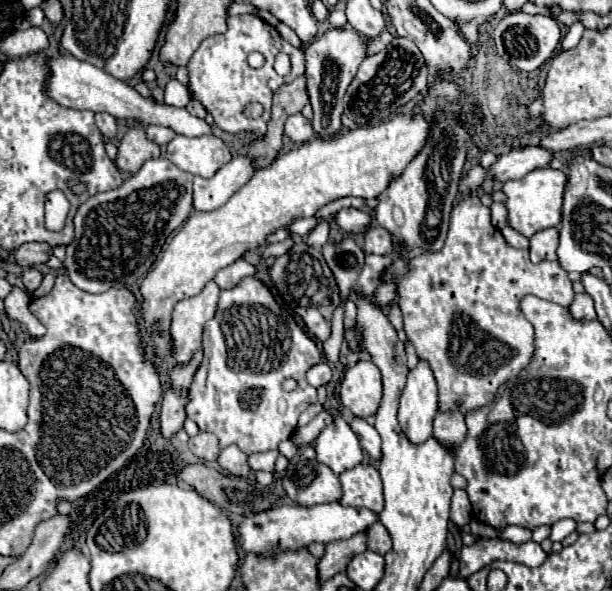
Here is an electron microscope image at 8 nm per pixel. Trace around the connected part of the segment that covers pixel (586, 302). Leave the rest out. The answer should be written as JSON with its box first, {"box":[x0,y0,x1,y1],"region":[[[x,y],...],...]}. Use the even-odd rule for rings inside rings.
{"box":[570,292,596,322],"region":[[[586,292],[574,296],[574,302],[570,304],[570,312],[576,320],[582,320],[582,322],[596,320],[596,310],[594,310],[594,304],[592,304],[592,296],[588,296]]]}

